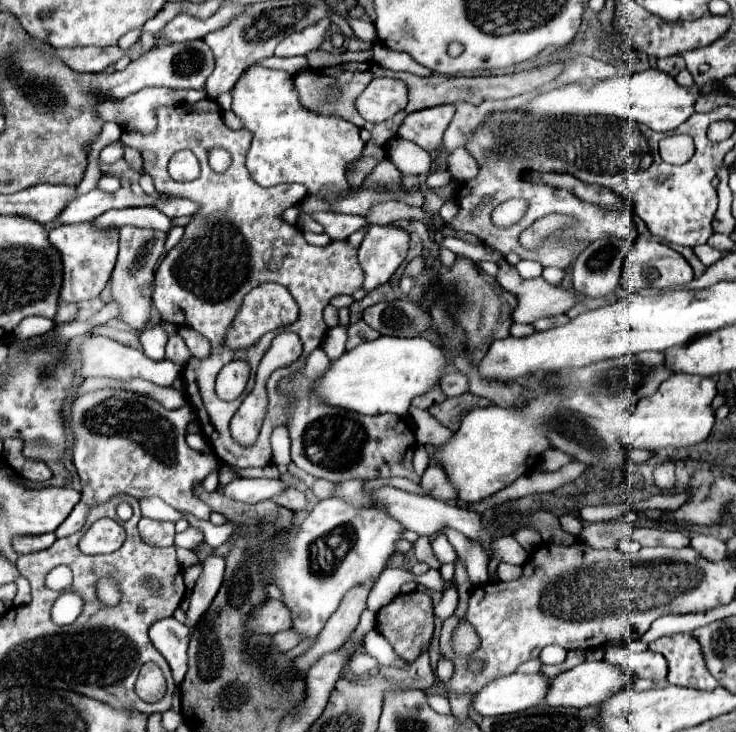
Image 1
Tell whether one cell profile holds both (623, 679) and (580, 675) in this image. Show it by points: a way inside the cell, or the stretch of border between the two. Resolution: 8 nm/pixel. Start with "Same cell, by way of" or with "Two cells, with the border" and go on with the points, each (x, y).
Same cell, by way of (602, 680)

